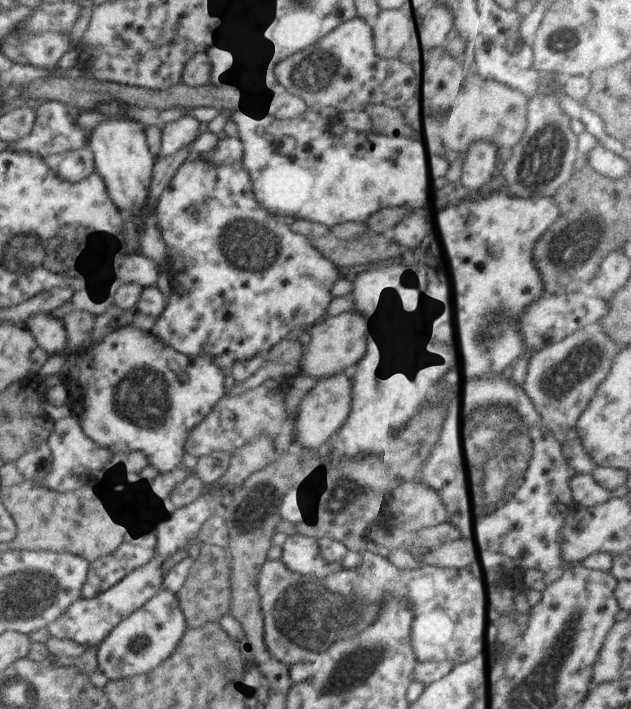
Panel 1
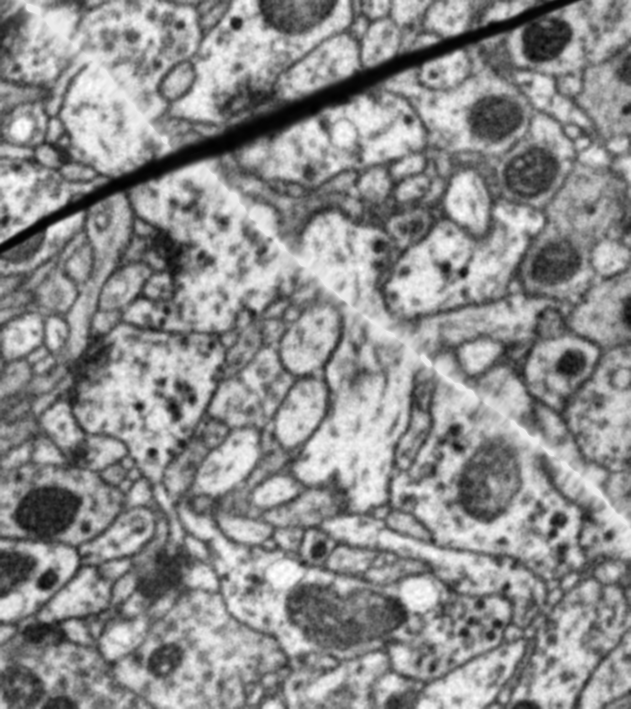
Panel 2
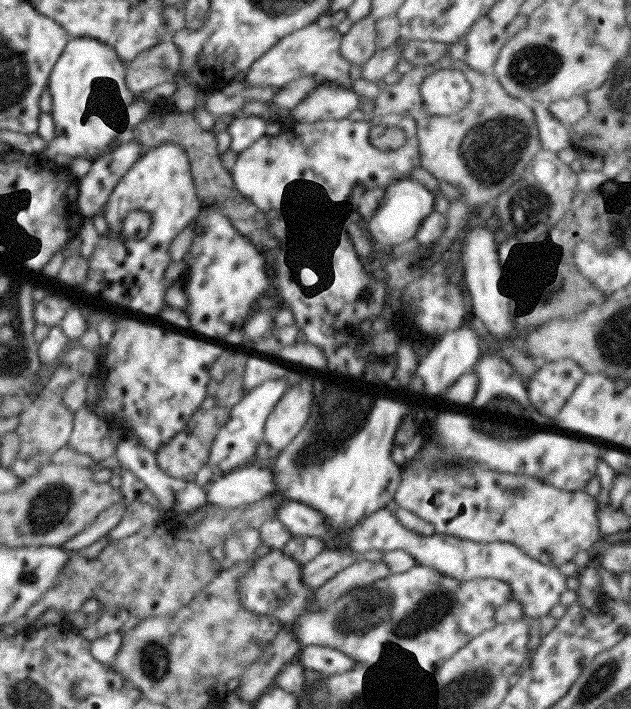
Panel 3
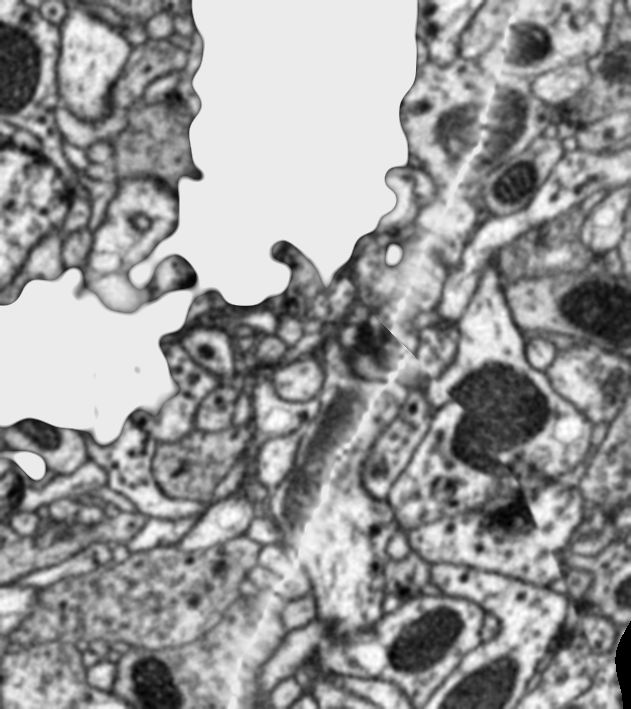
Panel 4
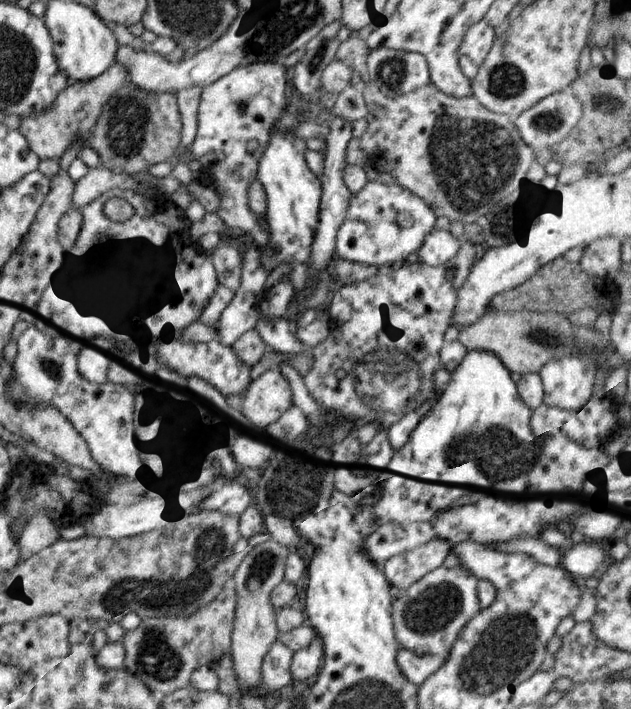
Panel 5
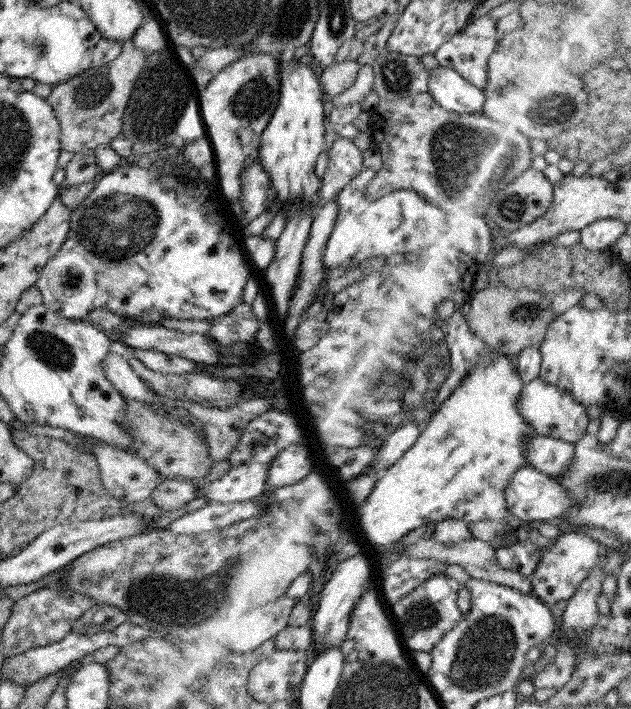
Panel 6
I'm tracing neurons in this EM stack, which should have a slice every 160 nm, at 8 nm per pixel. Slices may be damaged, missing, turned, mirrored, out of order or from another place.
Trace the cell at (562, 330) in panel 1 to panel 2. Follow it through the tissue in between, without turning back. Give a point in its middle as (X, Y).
(370, 380)

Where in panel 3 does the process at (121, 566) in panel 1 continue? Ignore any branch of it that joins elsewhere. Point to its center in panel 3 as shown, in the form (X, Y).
(137, 515)

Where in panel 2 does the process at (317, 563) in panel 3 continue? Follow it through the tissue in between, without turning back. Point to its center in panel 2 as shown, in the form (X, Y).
(346, 560)

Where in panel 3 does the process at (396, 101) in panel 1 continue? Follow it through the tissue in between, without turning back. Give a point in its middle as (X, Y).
(312, 51)

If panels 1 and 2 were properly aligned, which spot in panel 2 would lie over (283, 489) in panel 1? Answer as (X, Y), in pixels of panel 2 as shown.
(281, 474)

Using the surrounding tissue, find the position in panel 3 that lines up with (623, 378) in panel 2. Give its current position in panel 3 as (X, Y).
(624, 401)

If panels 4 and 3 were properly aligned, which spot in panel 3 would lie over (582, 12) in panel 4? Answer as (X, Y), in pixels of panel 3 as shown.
(576, 43)

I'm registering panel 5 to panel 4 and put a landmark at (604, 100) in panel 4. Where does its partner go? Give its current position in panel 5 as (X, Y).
(591, 136)

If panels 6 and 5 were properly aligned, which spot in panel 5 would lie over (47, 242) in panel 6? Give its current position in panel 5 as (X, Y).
(40, 269)

